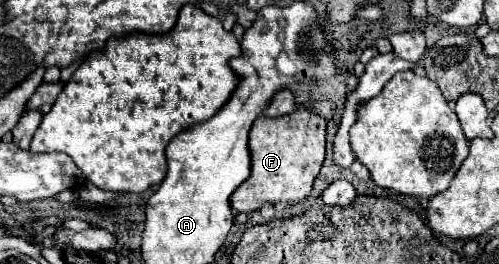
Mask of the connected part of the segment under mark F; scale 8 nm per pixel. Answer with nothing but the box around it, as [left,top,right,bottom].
[233,108,325,214]

